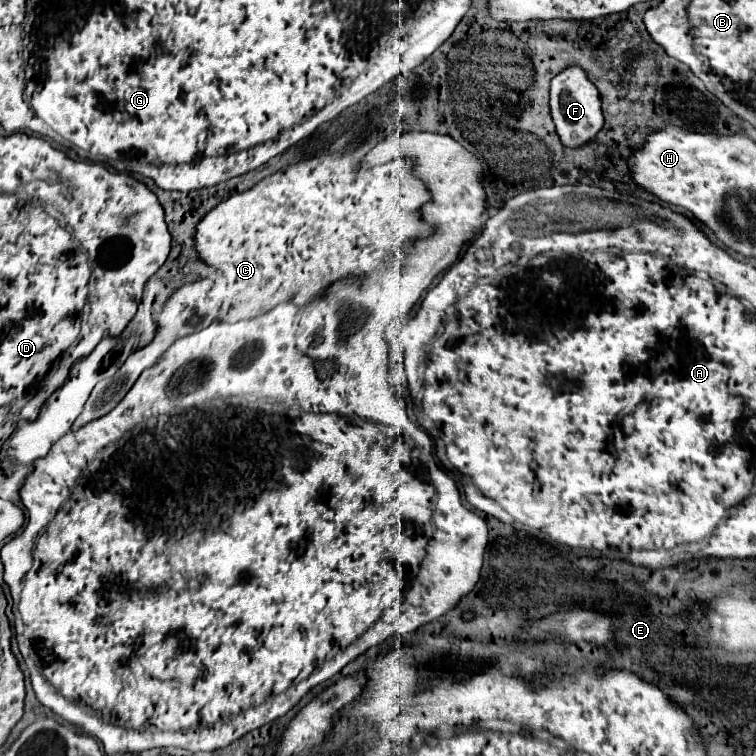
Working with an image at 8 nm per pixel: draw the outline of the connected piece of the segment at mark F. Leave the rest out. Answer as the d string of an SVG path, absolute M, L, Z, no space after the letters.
M568 66L566 70L562 70L552 78L550 110L552 120L556 124L556 132L562 144L568 148L578 148L586 144L586 140L592 140L602 128L602 100L598 88L590 82L586 70L580 66Z

